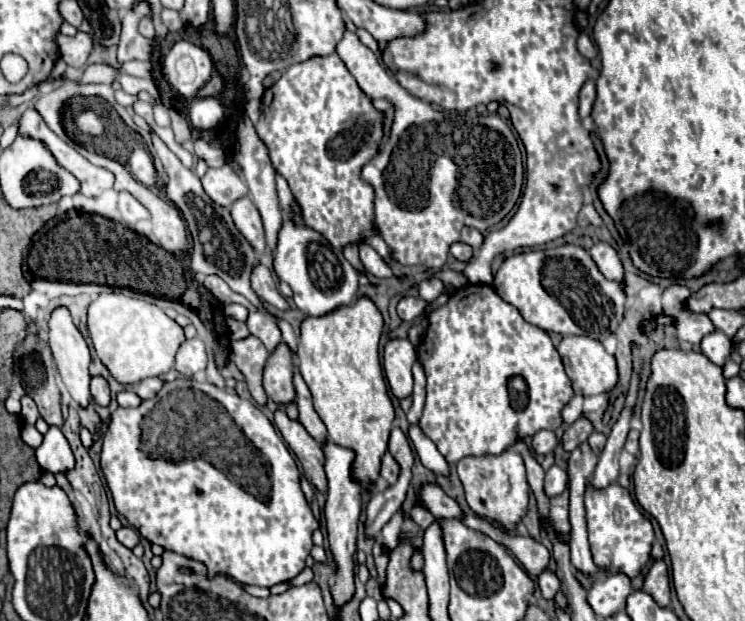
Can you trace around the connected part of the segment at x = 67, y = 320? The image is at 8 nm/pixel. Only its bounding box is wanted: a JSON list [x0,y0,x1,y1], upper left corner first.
[49,308,91,408]

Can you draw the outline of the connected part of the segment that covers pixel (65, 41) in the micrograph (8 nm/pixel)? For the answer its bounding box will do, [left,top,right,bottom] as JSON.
[57,32,93,68]

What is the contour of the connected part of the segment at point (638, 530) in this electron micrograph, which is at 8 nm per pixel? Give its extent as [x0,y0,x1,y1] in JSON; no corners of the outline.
[583,480,655,578]

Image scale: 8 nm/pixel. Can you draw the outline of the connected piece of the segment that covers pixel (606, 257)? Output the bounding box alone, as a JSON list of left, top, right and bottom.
[589,242,623,280]

